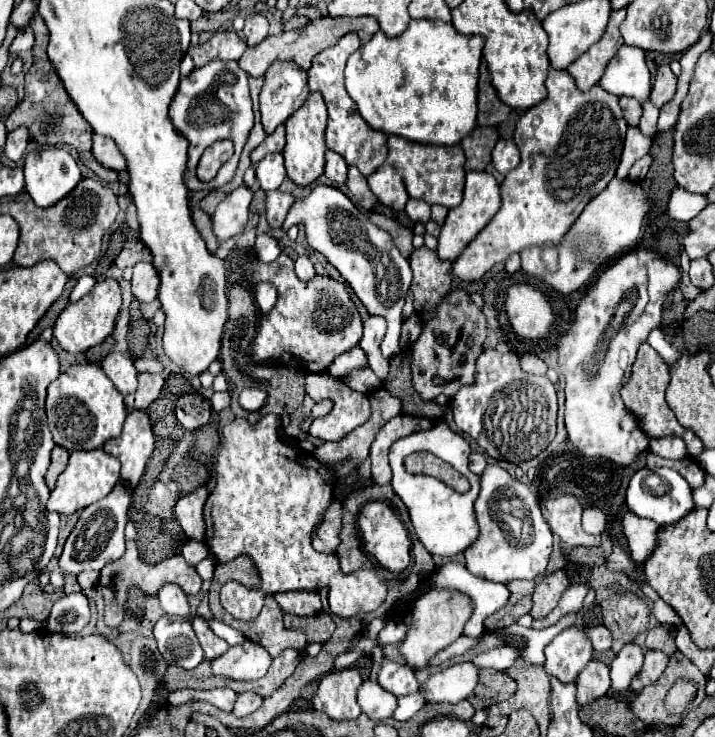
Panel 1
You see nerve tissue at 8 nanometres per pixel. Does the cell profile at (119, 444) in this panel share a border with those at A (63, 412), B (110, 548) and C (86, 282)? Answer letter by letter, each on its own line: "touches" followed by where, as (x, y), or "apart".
A: touches (120, 432)
B: touches (126, 483)
C: apart

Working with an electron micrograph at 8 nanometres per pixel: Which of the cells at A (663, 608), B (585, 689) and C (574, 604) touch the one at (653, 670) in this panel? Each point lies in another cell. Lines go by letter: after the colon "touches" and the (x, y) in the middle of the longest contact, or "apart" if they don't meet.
A: apart
B: apart
C: apart

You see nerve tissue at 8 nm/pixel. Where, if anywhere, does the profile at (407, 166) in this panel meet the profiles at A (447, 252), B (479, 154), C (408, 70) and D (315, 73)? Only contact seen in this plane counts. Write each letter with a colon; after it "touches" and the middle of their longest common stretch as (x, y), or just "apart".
A: touches (462, 192)
B: touches (464, 157)
C: touches (422, 143)
D: touches (385, 159)

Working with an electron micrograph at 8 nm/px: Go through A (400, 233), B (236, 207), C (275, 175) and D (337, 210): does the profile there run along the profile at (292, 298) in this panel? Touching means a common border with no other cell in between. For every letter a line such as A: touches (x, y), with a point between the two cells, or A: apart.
A: apart
B: apart
C: apart
D: touches (346, 283)

